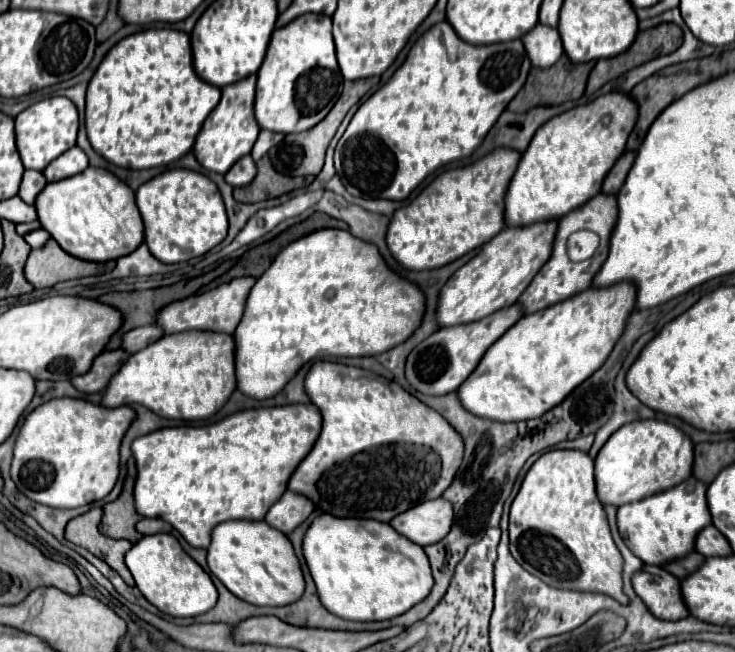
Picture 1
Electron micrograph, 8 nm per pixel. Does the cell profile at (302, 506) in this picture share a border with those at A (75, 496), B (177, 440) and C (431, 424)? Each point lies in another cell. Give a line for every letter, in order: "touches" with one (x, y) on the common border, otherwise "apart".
A: apart
B: touches (274, 503)
C: touches (302, 495)

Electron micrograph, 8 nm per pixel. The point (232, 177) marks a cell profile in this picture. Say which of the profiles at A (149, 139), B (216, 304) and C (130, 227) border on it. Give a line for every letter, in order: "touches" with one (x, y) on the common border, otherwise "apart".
A: apart
B: apart
C: apart

